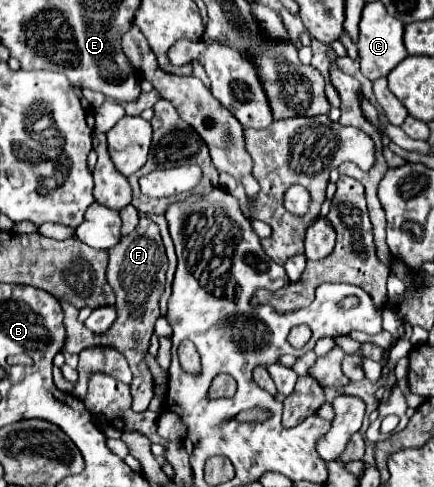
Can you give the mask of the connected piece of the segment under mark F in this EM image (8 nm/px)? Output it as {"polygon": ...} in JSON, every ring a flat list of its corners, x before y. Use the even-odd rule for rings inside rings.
{"polygon":[[140,217,136,229,130,235,120,237,118,245,110,247,110,263,108,263,108,269,106,269,106,277,108,277,110,287,116,293,118,317,116,317,114,325,108,329,108,333,104,333,102,337,90,333,84,323,78,323,78,309,70,303,60,301,62,311,64,311,64,327,66,327,64,351,80,353,82,349,88,349,88,347,94,347,94,345,106,345,106,347,118,349,126,357,126,361,130,365,130,371,134,373,132,409,138,411,138,413,146,411,150,399,154,397,154,393,152,393,154,381,152,381,150,371,144,363,144,355,146,355,148,345,150,345,150,335,154,331,154,323,160,317,158,301,160,301,160,295,164,293,166,269,168,269,168,259,166,259,166,253,164,253,164,245,162,245,162,239,160,239,158,225,148,217]]}

